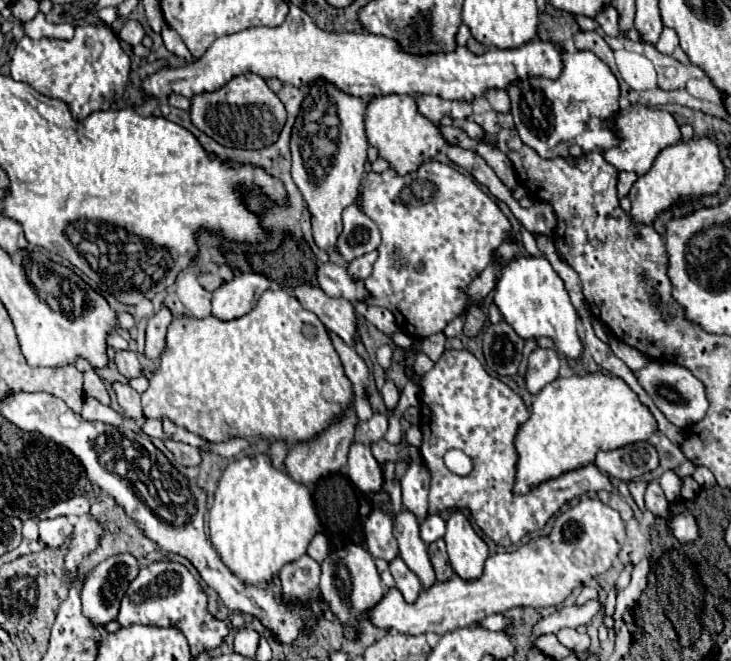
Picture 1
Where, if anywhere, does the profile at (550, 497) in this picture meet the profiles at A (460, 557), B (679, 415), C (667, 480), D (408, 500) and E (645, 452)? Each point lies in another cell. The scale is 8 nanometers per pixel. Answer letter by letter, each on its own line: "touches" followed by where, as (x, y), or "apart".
A: touches (468, 515)
B: apart
C: apart
D: touches (430, 481)
E: touches (600, 470)

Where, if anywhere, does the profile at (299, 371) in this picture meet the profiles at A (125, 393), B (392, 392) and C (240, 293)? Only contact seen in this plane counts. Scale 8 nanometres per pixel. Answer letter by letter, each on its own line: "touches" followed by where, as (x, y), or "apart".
A: touches (142, 406)
B: apart
C: touches (242, 314)

